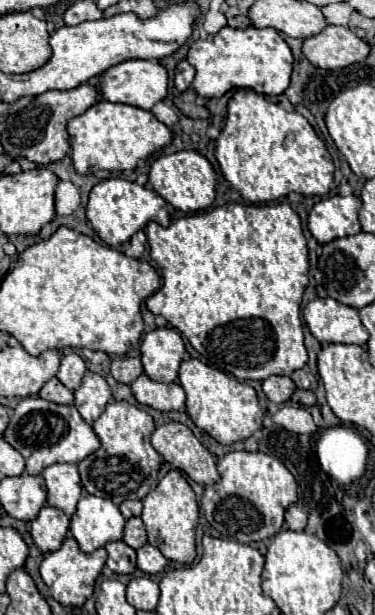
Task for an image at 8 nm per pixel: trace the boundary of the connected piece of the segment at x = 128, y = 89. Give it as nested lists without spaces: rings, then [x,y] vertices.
[[[126,60],[122,64],[108,68],[94,84],[100,96],[108,102],[120,102],[120,104],[142,108],[142,110],[150,110],[156,102],[160,102],[166,96],[168,74],[158,60]]]

